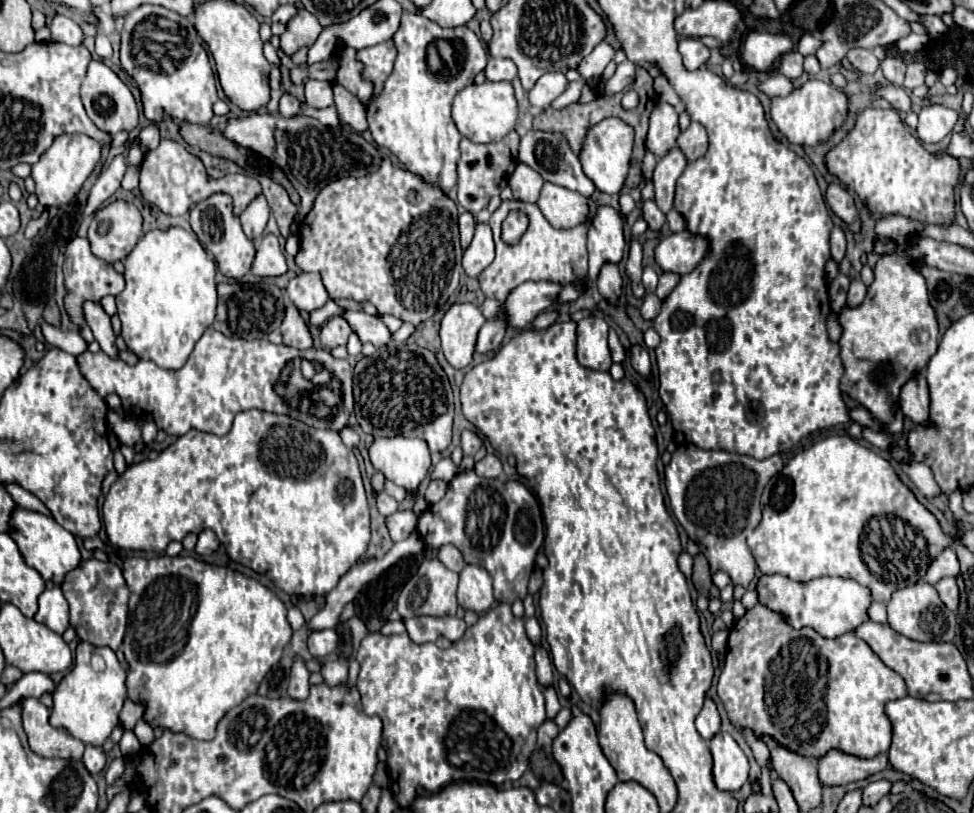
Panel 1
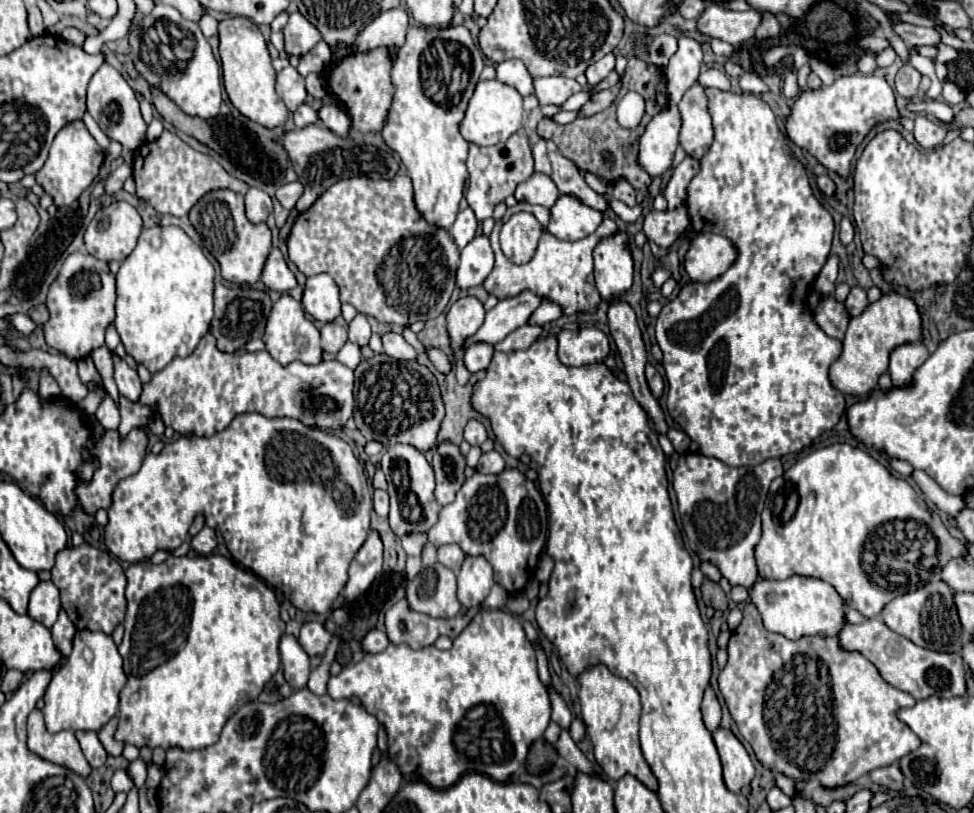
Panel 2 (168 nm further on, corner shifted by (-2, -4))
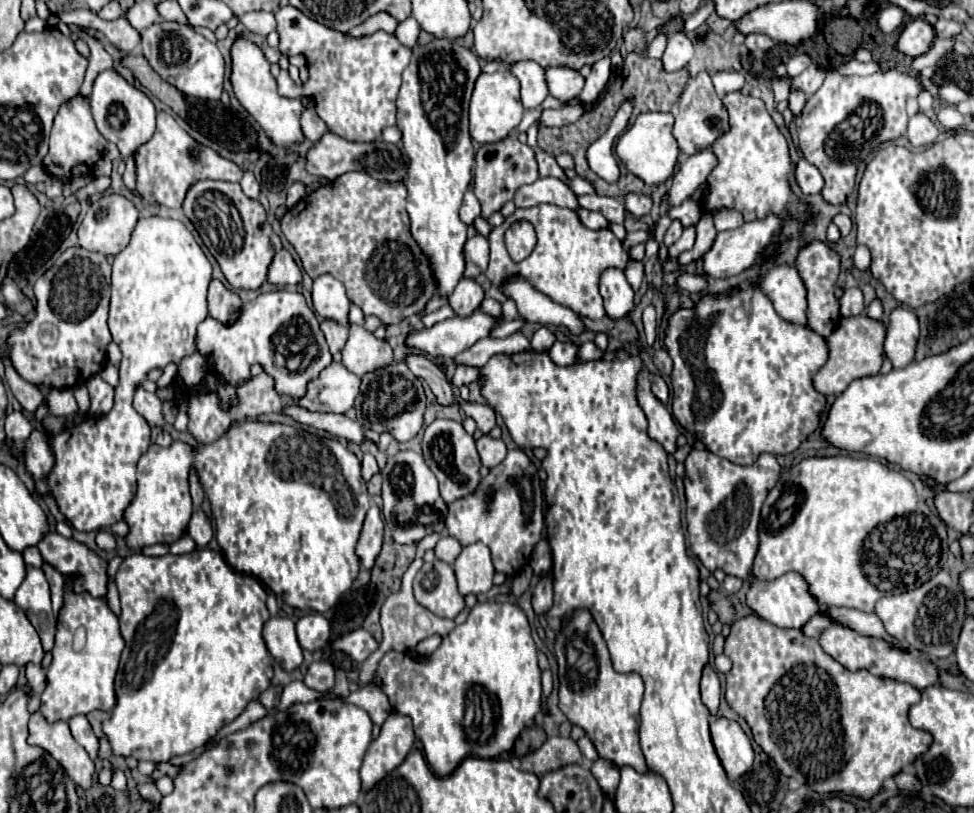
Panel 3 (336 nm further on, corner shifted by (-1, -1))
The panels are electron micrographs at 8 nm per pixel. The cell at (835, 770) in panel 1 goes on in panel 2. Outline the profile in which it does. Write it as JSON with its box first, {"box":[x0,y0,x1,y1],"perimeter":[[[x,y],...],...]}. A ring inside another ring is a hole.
{"box":[870,763,904,791],"perimeter":[[[892,763],[888,767],[880,767],[880,769],[874,769],[870,773],[870,779],[878,785],[884,785],[892,791],[902,791],[904,789],[904,783],[902,783],[902,771],[898,767],[898,763]]]}

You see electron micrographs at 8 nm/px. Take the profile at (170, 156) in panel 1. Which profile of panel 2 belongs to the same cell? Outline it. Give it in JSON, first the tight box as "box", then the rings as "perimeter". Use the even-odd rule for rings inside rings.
{"box":[134,131,250,217],"perimeter":[[[164,131],[158,141],[146,143],[134,153],[134,179],[136,195],[140,199],[150,203],[158,213],[176,217],[188,215],[188,211],[214,189],[232,189],[240,195],[246,195],[246,191],[250,189],[248,183],[228,175],[210,155],[194,151],[170,131]]]}

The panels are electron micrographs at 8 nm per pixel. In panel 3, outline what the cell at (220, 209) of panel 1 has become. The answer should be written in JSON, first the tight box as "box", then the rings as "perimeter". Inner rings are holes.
{"box":[183,180,281,290],"perimeter":[[[199,180],[189,186],[183,200],[183,212],[193,222],[203,244],[219,262],[227,282],[233,288],[257,290],[267,280],[273,256],[281,250],[281,240],[267,222],[265,208],[259,200],[243,194],[239,184],[225,180]]]}

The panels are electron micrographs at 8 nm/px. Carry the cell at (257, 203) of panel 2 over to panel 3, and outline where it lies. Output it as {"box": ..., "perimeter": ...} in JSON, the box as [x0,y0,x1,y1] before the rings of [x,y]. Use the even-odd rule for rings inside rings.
{"box":[239,172,259,198],"perimeter":[[[245,172],[239,184],[241,184],[243,192],[245,192],[249,198],[259,198],[259,182],[255,180],[253,172]]]}

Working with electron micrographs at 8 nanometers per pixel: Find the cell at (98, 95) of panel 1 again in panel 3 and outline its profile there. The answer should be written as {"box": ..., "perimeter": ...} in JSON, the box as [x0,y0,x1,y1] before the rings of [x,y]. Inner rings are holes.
{"box":[89,70,157,158],"perimeter":[[[103,70],[93,84],[93,92],[89,96],[91,100],[91,110],[93,110],[93,118],[95,124],[99,128],[99,132],[113,144],[117,144],[119,152],[123,158],[129,158],[131,154],[135,154],[135,150],[149,142],[151,136],[155,134],[155,116],[157,110],[151,102],[151,98],[141,92],[139,88],[135,88],[131,82],[127,82],[121,74],[117,74],[115,70]]]}

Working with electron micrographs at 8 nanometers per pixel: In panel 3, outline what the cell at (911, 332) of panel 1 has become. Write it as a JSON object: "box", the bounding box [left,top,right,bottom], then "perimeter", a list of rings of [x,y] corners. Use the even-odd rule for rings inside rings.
{"box":[813,314,885,396],"perimeter":[[[865,314],[843,318],[839,326],[825,338],[829,346],[829,358],[827,364],[813,376],[813,386],[817,392],[831,396],[841,394],[853,380],[875,376],[881,368],[881,354],[883,354],[883,338],[885,338],[885,324],[879,320],[873,320]]]}

